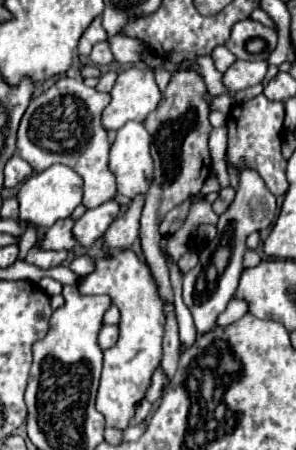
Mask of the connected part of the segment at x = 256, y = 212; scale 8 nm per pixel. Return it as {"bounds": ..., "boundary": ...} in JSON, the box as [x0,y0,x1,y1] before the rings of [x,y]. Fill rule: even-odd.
{"bounds":[183,169,275,335],"boundary":[[[245,169],[239,173],[239,189],[235,195],[235,201],[231,207],[219,217],[217,223],[217,235],[215,239],[199,251],[199,263],[183,275],[183,301],[189,307],[197,333],[203,335],[215,327],[217,315],[227,307],[231,301],[241,271],[243,271],[243,253],[245,253],[245,239],[253,231],[267,229],[275,219],[275,197],[269,193],[265,183],[259,179],[259,175],[251,169]]]}

